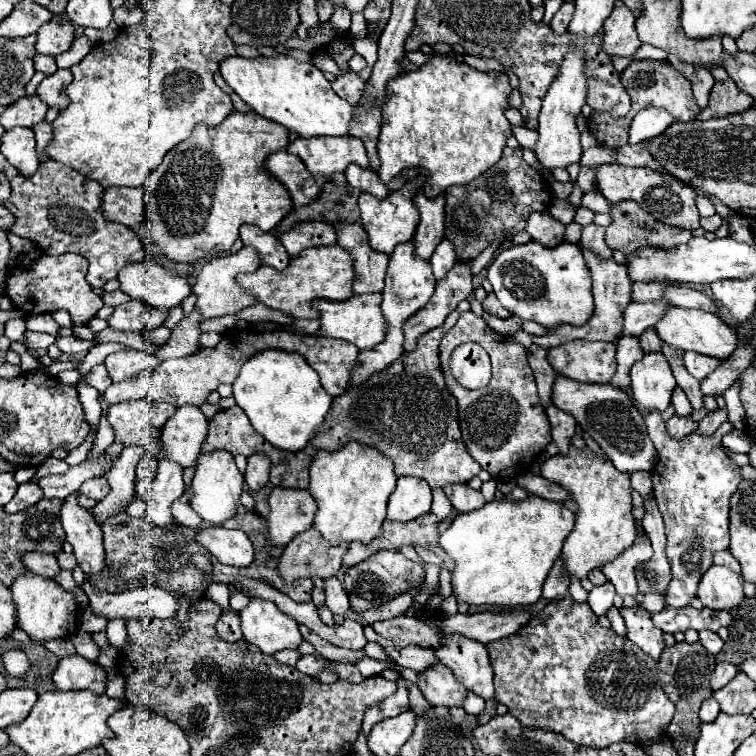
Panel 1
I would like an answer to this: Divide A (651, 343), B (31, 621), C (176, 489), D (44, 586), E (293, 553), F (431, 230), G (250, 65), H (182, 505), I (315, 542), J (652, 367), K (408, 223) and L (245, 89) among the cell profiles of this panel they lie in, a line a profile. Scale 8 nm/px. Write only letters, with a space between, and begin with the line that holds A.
A
B D
C
E I
F
G L
H
J
K

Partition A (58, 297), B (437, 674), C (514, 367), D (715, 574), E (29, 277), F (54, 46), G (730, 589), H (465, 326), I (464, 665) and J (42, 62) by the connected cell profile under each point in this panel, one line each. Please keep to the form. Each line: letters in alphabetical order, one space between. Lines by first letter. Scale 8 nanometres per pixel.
A E
B
C H
D G
F
I
J

